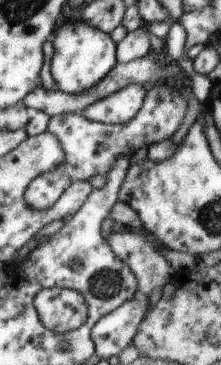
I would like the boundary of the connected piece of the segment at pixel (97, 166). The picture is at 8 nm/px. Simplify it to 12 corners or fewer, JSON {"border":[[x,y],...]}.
{"border":[[169,82],[148,88],[127,125],[53,116],[66,160],[24,200],[48,210],[78,180],[106,174],[170,140],[188,102]]}

